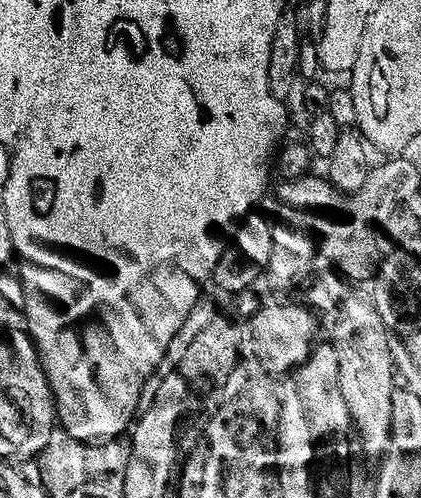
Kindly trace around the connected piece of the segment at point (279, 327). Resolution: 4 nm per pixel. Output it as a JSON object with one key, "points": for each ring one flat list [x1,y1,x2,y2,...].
{"points":[[285,303,282,307,265,307,243,323,243,343,248,354,261,360,274,373,289,373,304,365,313,356,318,342,318,316,310,308,294,303]]}

